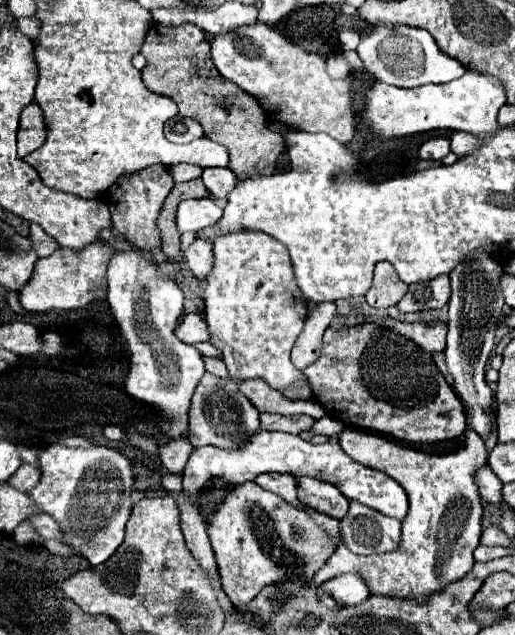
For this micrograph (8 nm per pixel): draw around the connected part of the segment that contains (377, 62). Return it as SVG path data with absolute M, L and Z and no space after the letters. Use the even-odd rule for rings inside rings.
M374 27L368 35L362 37L356 51L370 75L374 75L378 81L404 89L414 89L428 83L448 83L462 77L466 71L456 59L438 49L428 31L422 31L418 27Z

